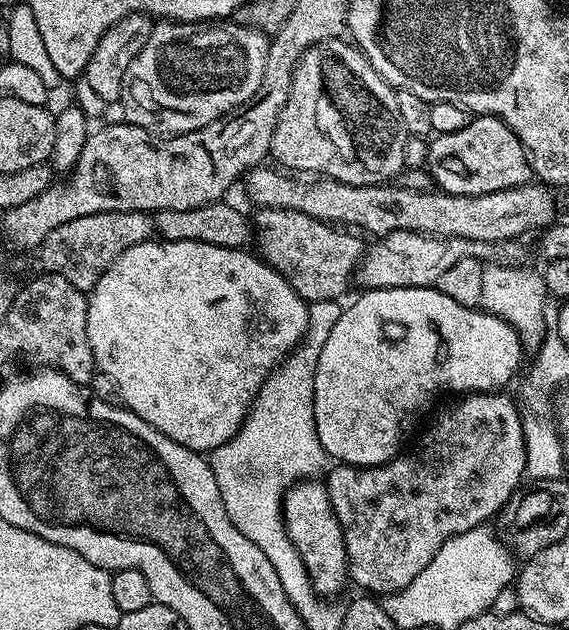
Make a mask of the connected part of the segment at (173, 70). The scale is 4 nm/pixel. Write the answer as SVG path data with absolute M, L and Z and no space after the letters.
M164 19L158 20L154 24L147 43L143 43L143 51L139 51L139 55L135 55L135 59L131 59L131 67L127 67L127 75L123 75L123 91L121 92L119 108L125 112L125 115L123 115L124 120L145 128L148 133L154 135L190 133L207 123L219 120L219 118L227 115L235 107L247 103L247 99L251 99L251 95L255 95L255 91L263 83L263 67L267 63L269 42L270 38L266 34L259 29L253 29L249 25L238 25L236 23L178 23Z

